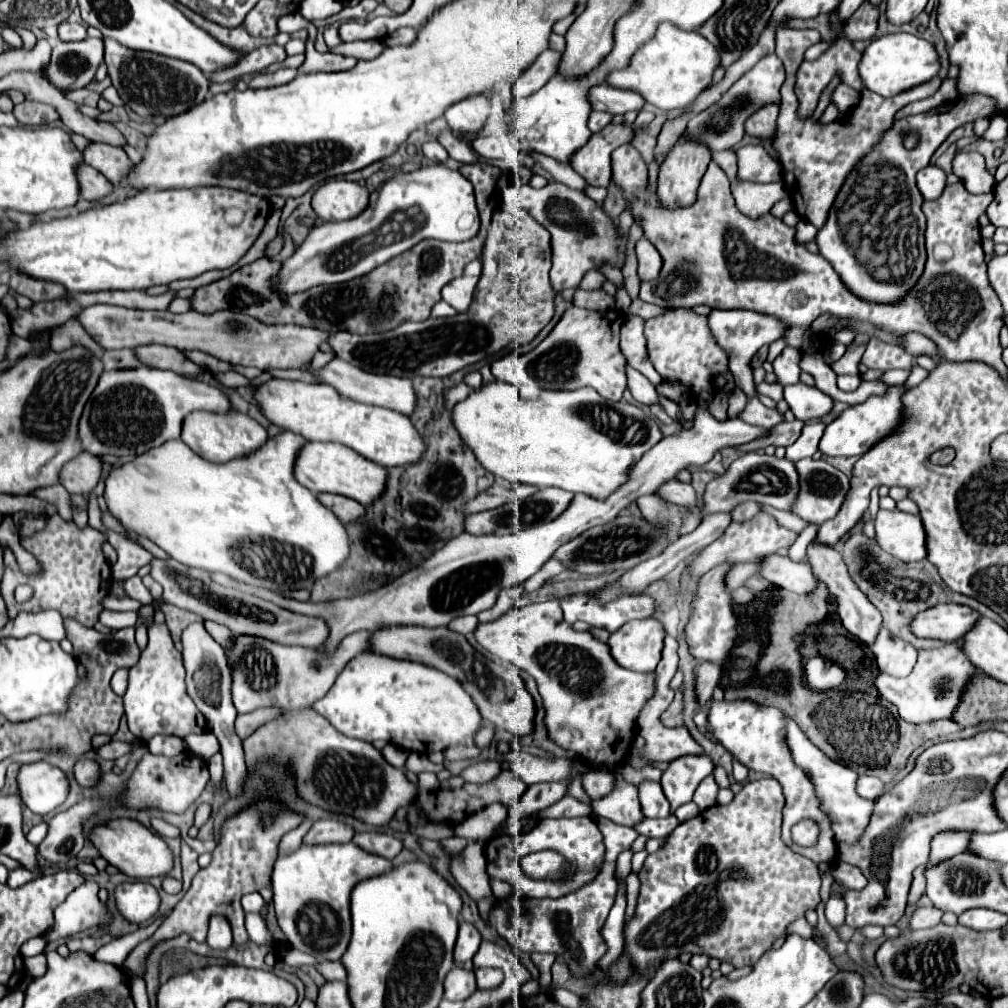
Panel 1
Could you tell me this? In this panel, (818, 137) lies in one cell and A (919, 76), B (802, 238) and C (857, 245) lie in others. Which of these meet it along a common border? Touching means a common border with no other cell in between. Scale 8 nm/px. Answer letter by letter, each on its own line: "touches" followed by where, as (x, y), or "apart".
A: touches (899, 92)
B: touches (810, 222)
C: touches (852, 172)

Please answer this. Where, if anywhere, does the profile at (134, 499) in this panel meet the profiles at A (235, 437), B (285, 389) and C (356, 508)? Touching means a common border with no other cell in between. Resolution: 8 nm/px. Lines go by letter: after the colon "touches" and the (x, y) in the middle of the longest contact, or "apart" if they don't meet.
A: touches (219, 463)
B: touches (297, 433)
C: touches (330, 510)

